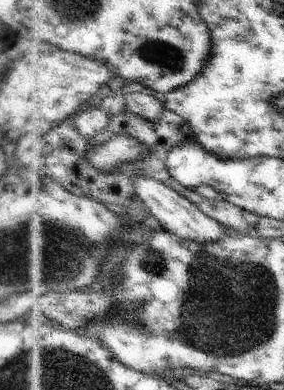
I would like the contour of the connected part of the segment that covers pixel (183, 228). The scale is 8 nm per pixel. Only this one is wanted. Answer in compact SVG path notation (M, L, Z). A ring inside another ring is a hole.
M135 177L134 180L137 181L137 194L151 211L152 221L166 231L201 244L217 244L231 234L230 229L220 220L215 220L208 215L199 205L183 196L177 189L152 178Z

